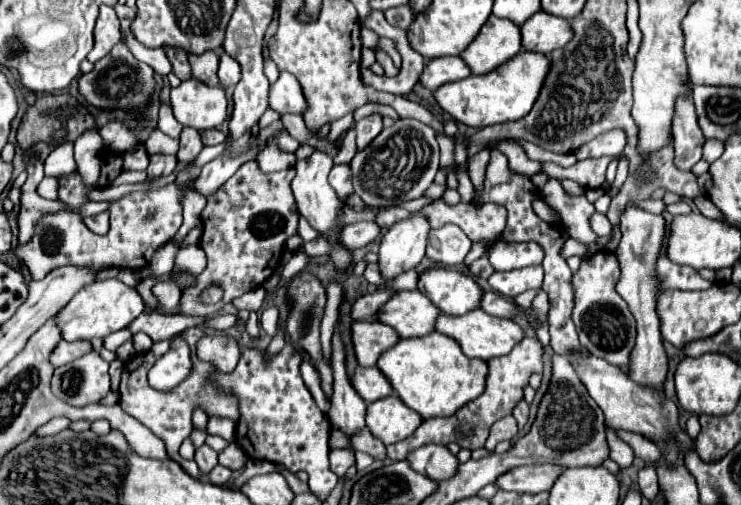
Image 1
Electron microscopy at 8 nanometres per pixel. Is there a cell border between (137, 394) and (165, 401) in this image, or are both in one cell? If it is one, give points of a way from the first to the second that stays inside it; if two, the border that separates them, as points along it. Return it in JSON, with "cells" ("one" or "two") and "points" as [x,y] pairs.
{"cells":"one","points":[[151,402]]}

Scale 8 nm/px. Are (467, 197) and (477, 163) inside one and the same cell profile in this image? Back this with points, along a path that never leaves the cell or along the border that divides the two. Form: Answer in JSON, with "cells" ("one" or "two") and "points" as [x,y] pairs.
{"cells":"two","points":[[467,163],[469,164],[469,178],[471,178],[471,182],[473,182],[473,186],[475,186],[475,189]]}

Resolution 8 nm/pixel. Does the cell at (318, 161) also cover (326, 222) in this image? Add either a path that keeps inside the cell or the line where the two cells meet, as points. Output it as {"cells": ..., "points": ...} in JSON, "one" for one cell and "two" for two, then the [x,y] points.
{"cells":"one","points":[[306,184],[313,202],[324,220]]}

